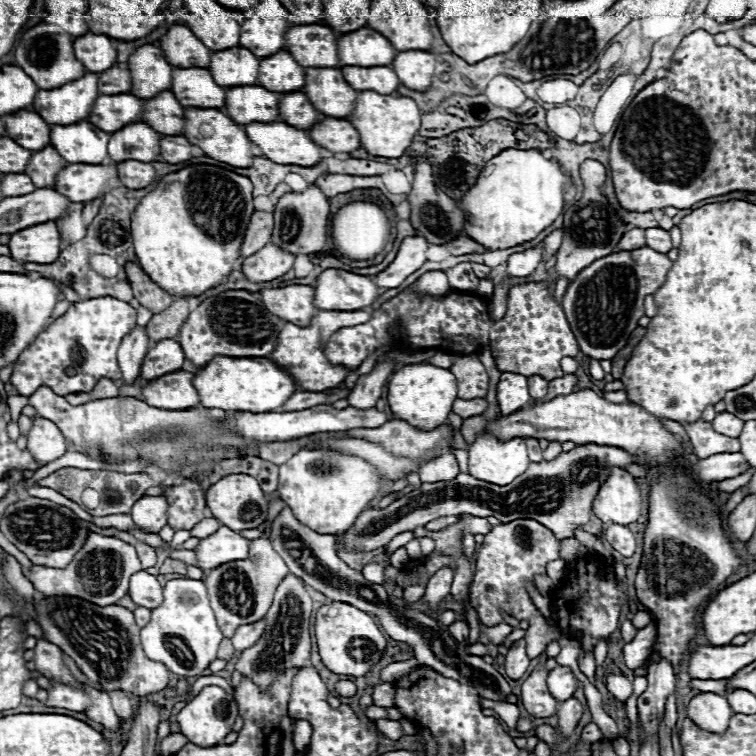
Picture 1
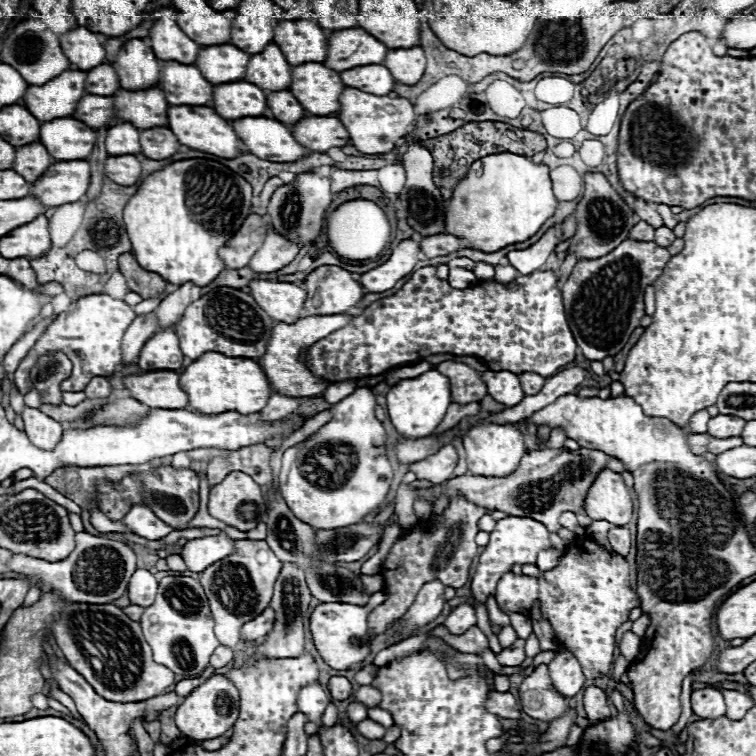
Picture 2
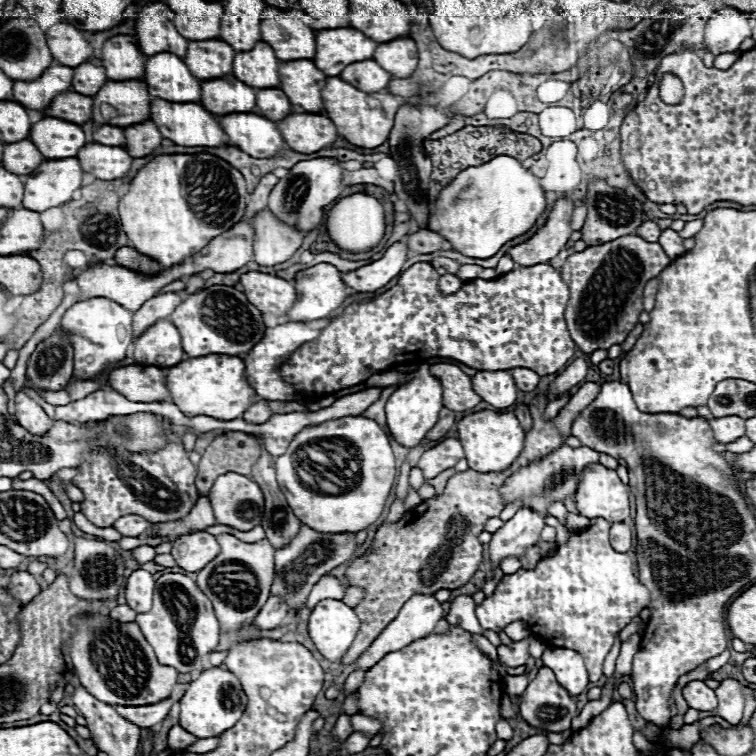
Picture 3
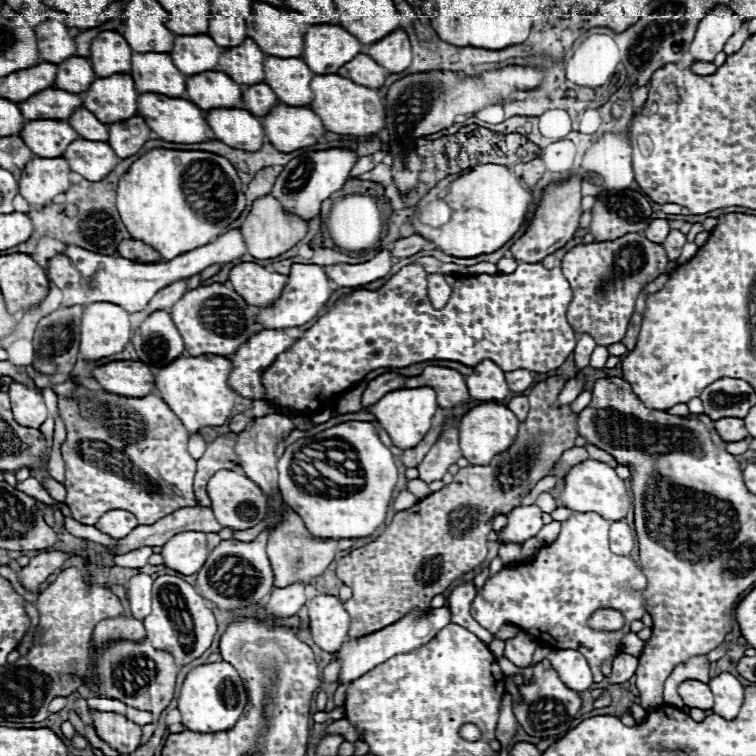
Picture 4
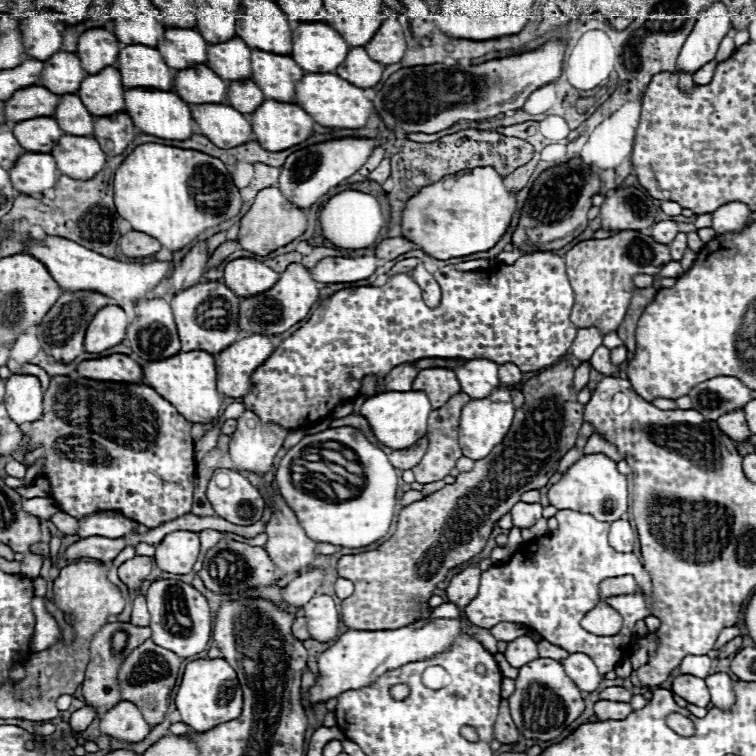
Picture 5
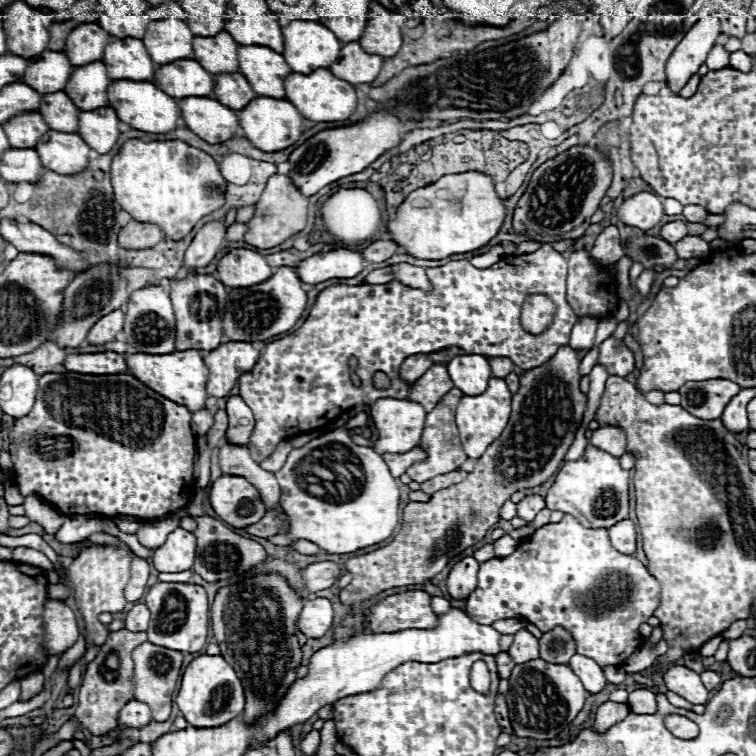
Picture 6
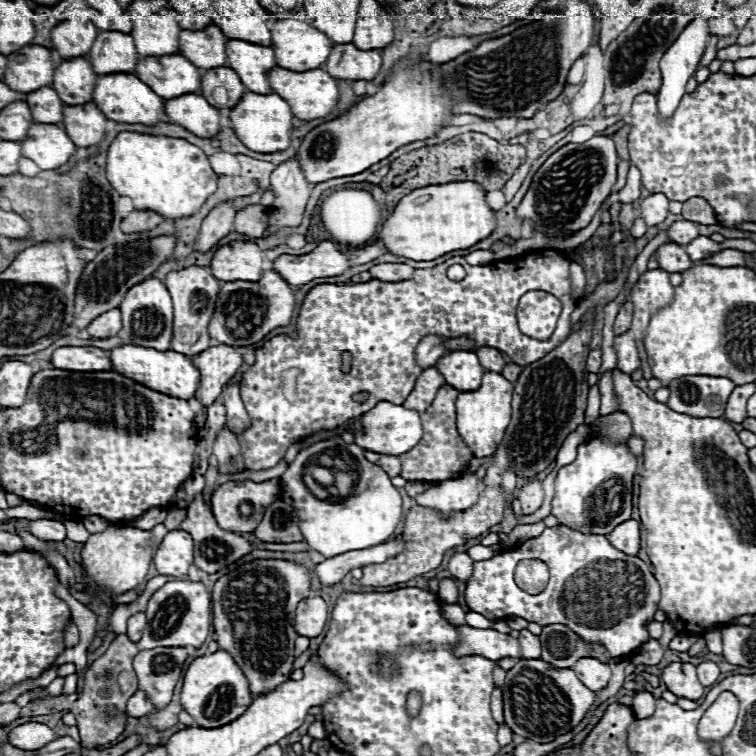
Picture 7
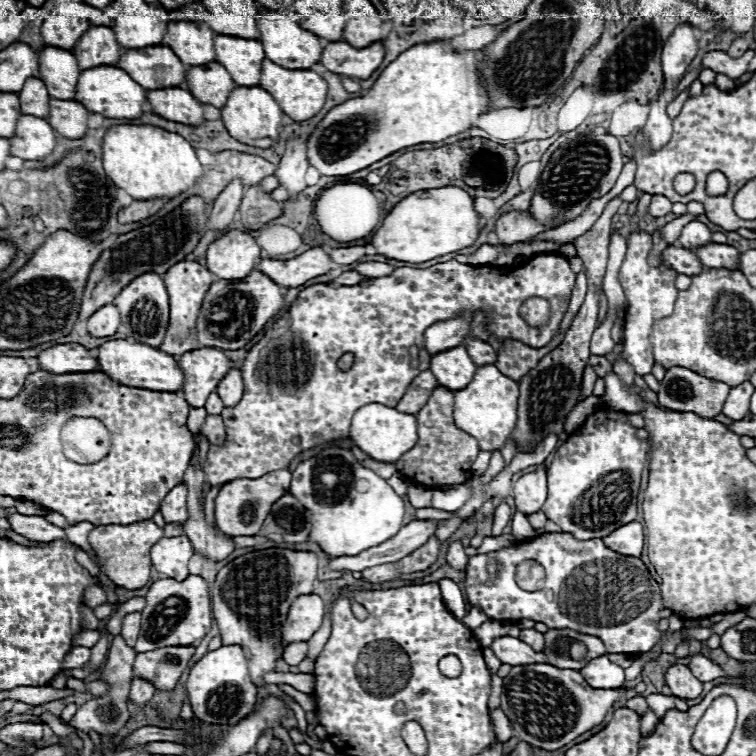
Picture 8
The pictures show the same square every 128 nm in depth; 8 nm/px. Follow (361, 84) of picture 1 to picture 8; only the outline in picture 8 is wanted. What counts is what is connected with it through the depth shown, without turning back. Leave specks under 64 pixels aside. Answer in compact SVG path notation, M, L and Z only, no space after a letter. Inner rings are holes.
M330 42L324 46L320 64L330 72L350 78L370 78L372 72L384 60L382 42L374 42L366 48L352 48L348 42Z

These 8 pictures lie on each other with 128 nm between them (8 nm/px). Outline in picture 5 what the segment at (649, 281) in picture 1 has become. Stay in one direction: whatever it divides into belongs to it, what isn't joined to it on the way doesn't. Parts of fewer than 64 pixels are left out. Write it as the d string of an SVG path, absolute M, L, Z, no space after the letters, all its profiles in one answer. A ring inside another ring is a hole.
M622 230L606 240L584 240L570 248L564 256L568 278L574 290L574 306L570 320L578 328L596 326L602 334L616 330L626 314L632 296L632 278L636 274L656 276L668 264L670 252L666 244L656 242L638 230Z

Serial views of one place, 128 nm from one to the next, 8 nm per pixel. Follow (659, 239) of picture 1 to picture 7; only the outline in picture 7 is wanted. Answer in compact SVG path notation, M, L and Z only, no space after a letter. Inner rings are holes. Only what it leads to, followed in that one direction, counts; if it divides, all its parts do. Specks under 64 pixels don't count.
M698 236L696 240L692 240L692 242L690 242L688 246L684 246L684 248L686 248L688 256L690 256L694 262L704 260L704 258L708 258L708 256L712 256L712 254L716 254L716 252L722 250L718 242L710 240L710 238L706 238L706 236Z

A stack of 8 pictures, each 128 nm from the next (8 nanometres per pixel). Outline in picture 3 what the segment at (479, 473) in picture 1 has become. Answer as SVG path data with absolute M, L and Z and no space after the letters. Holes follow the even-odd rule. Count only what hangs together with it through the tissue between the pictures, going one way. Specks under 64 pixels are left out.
M480 410L470 416L464 416L458 422L458 434L466 452L468 466L478 472L506 470L518 458L524 444L524 430L512 412Z

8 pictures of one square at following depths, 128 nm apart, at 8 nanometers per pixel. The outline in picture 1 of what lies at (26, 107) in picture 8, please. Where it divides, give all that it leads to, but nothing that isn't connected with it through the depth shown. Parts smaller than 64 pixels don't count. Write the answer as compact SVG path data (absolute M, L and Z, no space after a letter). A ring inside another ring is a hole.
M144 122L126 124L118 132L110 134L108 156L114 162L138 160L138 162L154 162L158 160L158 142L160 134L152 130Z

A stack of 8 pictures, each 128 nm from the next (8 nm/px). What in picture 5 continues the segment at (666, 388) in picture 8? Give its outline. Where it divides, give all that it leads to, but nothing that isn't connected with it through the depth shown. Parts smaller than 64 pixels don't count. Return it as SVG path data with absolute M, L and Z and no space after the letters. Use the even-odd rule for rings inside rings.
M716 376L692 388L688 396L696 412L700 412L706 420L718 420L724 412L744 408L750 400L750 388L734 376Z

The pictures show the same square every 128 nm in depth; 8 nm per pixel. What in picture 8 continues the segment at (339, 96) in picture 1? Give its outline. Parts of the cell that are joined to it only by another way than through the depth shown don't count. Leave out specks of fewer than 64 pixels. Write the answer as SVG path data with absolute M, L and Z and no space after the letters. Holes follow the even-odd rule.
M214 36L216 62L222 64L238 86L258 86L264 50L258 40L244 40L238 36Z

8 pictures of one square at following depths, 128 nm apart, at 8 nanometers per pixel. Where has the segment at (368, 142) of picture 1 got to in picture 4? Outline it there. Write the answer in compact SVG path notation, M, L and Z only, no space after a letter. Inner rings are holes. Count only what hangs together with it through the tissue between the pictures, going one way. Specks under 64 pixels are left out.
M318 74L312 78L310 86L314 90L314 100L308 104L308 108L312 108L320 116L326 130L336 134L374 136L384 128L384 106L376 90L354 84L352 80L338 74Z

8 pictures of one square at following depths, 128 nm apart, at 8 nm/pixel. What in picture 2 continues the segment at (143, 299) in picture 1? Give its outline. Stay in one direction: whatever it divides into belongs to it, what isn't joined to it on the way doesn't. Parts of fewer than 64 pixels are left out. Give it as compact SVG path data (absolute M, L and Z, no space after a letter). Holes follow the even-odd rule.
M132 252L120 254L120 258L118 258L118 268L120 268L120 272L126 276L128 288L134 290L134 292L138 292L138 294L144 296L144 298L158 296L160 292L166 290L166 282L162 280L162 276L144 270L144 268L136 262L136 258L134 258Z

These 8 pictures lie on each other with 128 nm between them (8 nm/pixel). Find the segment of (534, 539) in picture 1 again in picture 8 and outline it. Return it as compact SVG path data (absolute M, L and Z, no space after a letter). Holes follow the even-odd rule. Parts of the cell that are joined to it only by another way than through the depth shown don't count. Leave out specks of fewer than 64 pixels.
M538 468L536 472L524 474L514 484L514 500L516 512L522 512L526 516L540 512L546 500L546 470Z

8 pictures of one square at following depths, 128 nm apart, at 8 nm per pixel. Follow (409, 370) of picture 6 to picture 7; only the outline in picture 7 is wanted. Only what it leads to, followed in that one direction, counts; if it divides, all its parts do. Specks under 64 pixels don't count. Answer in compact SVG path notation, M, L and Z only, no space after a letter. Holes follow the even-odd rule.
M424 336L424 340L420 340L420 344L416 348L418 366L422 366L422 368L434 366L436 360L446 354L444 342L446 342L446 338L442 338L442 336Z

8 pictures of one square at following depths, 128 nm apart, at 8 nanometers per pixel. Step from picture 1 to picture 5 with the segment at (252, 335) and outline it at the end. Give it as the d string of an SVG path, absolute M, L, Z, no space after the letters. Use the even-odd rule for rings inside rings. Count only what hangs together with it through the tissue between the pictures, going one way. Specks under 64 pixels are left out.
M200 282L192 288L186 288L184 292L176 292L176 296L172 296L170 300L170 306L176 318L182 352L204 350L216 354L234 344L240 338L238 302L240 298L222 282Z

